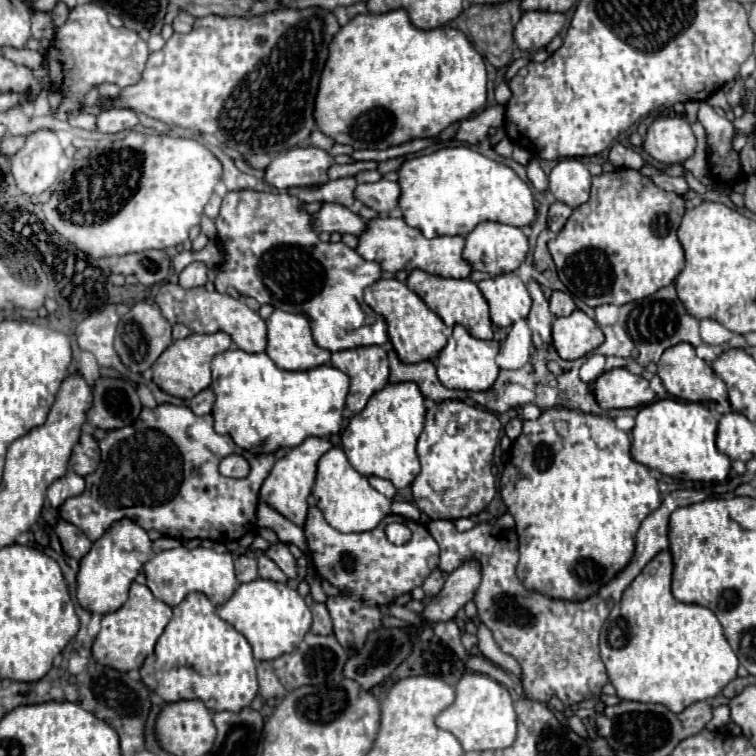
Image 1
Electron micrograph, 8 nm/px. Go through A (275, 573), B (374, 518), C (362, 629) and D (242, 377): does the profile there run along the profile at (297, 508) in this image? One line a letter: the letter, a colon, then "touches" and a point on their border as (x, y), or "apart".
A: apart
B: touches (316, 467)
C: touches (306, 517)
D: touches (313, 436)

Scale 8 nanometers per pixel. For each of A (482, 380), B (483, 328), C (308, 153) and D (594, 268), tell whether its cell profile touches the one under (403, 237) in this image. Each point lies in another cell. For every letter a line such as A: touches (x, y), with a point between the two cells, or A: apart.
A: apart
B: touches (437, 275)
C: apart
D: apart

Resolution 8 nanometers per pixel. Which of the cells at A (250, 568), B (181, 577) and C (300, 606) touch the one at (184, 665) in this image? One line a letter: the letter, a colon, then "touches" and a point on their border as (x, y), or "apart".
A: apart
B: touches (201, 593)
C: touches (237, 631)

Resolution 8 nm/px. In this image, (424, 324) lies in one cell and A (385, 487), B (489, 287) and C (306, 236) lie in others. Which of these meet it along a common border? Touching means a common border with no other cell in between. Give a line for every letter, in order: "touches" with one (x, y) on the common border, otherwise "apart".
A: apart
B: apart
C: touches (373, 310)

